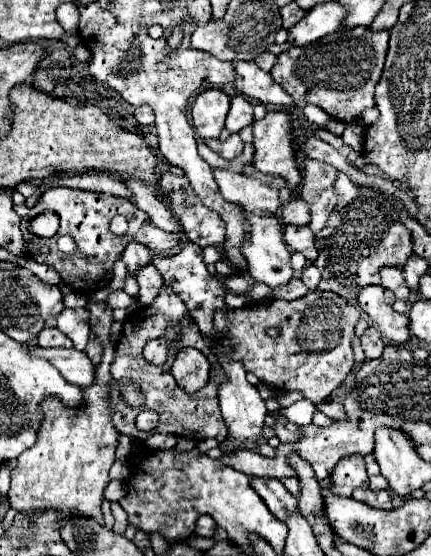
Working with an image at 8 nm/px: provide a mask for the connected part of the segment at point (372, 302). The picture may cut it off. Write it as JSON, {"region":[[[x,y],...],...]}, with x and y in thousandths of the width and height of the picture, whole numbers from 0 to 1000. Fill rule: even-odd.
{"region":[[[849,514],[831,529],[831,547],[858,568],[868,590],[905,619],[937,619],[951,608],[947,568],[923,565],[919,558],[910,558],[905,547],[891,543],[891,518],[886,514]]]}

